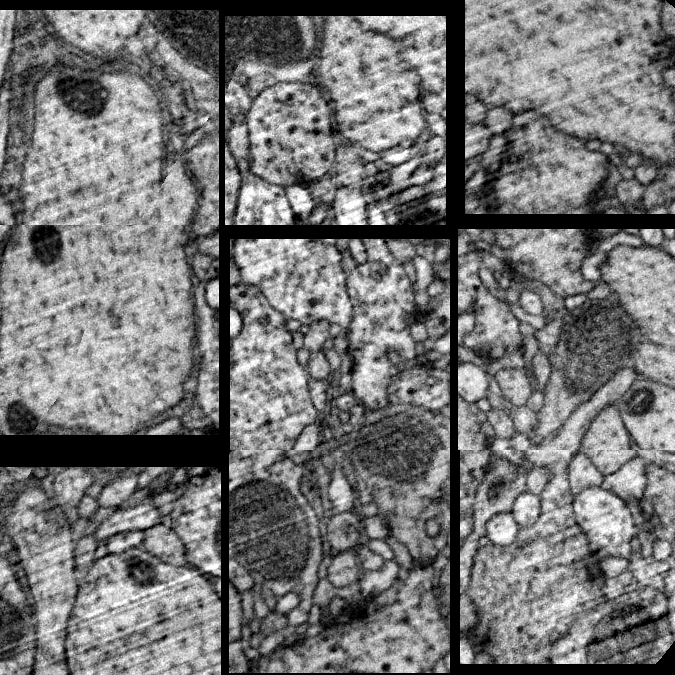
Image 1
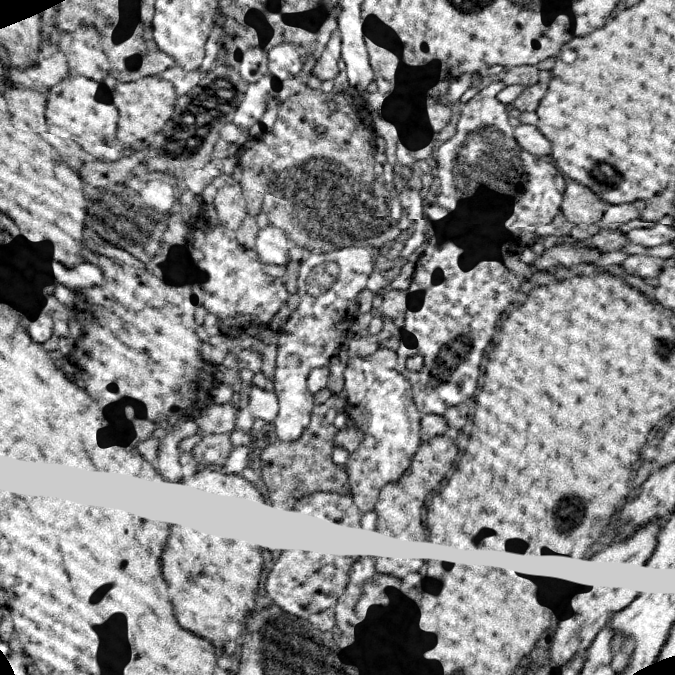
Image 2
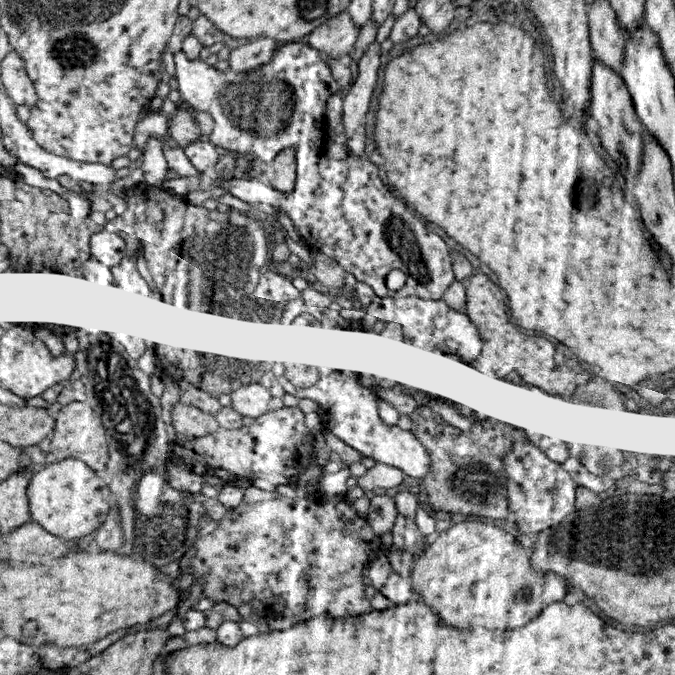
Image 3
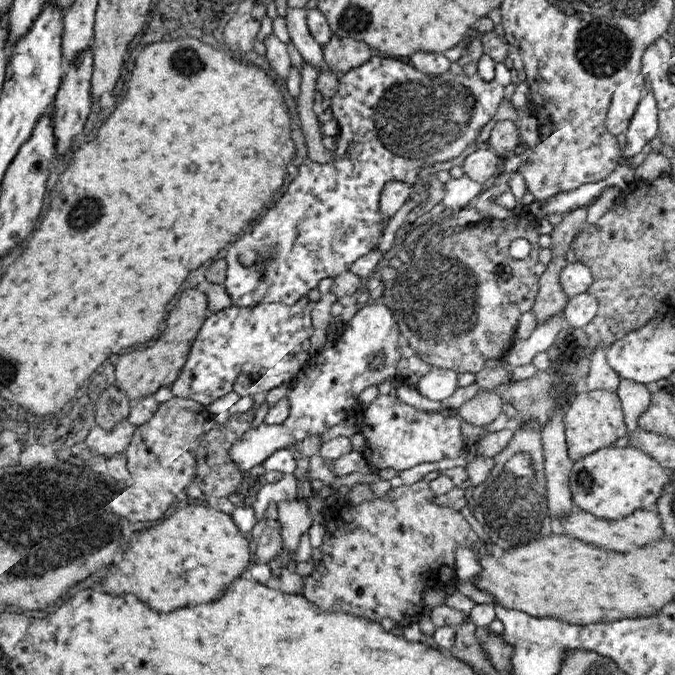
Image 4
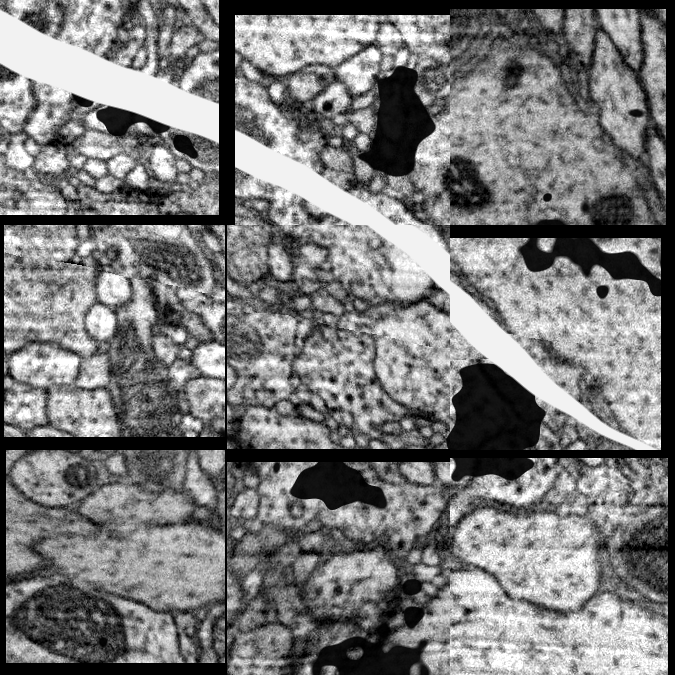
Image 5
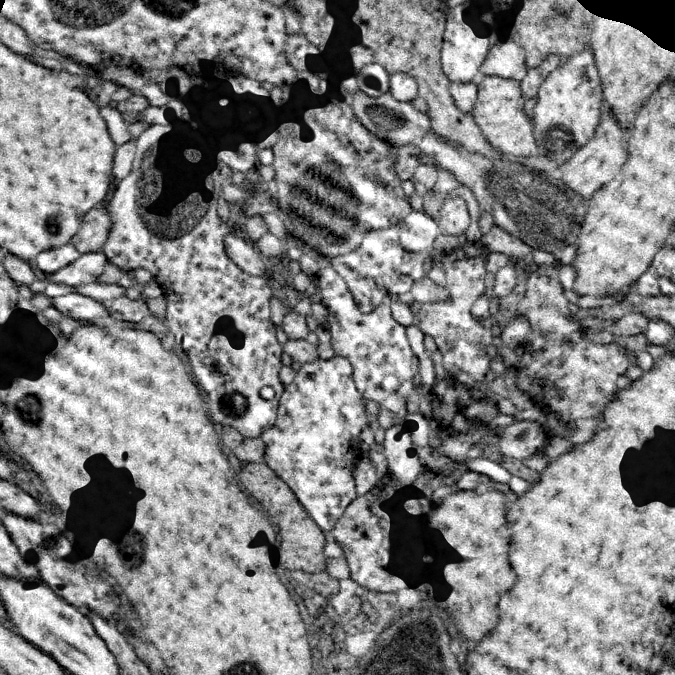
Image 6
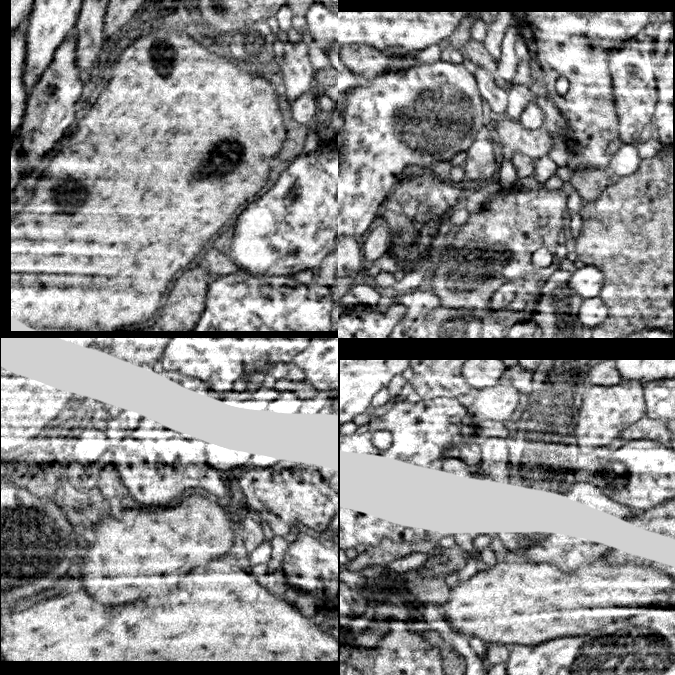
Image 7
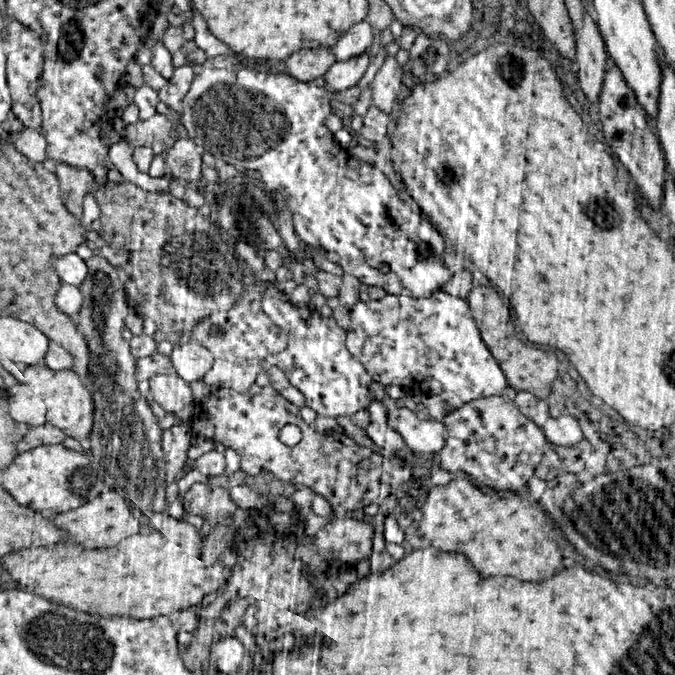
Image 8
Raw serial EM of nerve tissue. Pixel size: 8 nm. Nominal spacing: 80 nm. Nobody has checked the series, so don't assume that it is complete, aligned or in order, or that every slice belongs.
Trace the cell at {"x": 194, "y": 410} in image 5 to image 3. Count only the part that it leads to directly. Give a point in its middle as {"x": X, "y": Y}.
{"x": 186, "y": 420}

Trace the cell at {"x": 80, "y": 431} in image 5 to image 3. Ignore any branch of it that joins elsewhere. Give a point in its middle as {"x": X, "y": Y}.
{"x": 79, "y": 432}

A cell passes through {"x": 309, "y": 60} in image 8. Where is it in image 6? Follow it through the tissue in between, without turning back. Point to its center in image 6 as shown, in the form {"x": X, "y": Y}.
{"x": 91, "y": 234}

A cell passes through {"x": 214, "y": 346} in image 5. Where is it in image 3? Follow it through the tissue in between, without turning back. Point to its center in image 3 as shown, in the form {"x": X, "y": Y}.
{"x": 250, "y": 401}

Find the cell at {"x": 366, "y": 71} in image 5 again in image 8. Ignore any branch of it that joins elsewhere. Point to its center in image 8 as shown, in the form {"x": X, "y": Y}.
{"x": 357, "y": 40}

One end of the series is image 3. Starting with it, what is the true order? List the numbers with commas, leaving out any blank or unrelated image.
3, 2, 4, 1, 6, 8, 7, 5

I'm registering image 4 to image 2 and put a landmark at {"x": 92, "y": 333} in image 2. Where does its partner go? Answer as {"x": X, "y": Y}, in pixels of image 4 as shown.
{"x": 421, "y": 589}

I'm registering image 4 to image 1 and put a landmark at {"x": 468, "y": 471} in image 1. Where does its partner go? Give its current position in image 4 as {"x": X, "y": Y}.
{"x": 512, "y": 303}

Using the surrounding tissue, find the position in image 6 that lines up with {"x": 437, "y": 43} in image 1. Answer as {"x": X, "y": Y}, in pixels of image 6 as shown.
{"x": 556, "y": 558}

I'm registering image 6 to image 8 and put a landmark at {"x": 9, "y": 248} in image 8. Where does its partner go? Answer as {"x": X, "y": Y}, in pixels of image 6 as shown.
{"x": 380, "y": 15}

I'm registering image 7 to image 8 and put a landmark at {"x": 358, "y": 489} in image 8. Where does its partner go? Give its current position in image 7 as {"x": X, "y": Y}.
{"x": 297, "y": 508}

